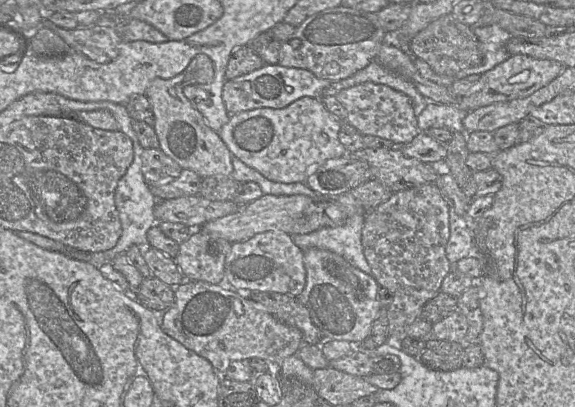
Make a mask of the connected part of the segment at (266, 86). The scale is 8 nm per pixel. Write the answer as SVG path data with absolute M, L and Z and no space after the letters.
M264 64L248 74L226 80L222 89L222 99L231 115L263 107L279 109L305 96L321 99L323 90L332 82L318 78L306 69Z

